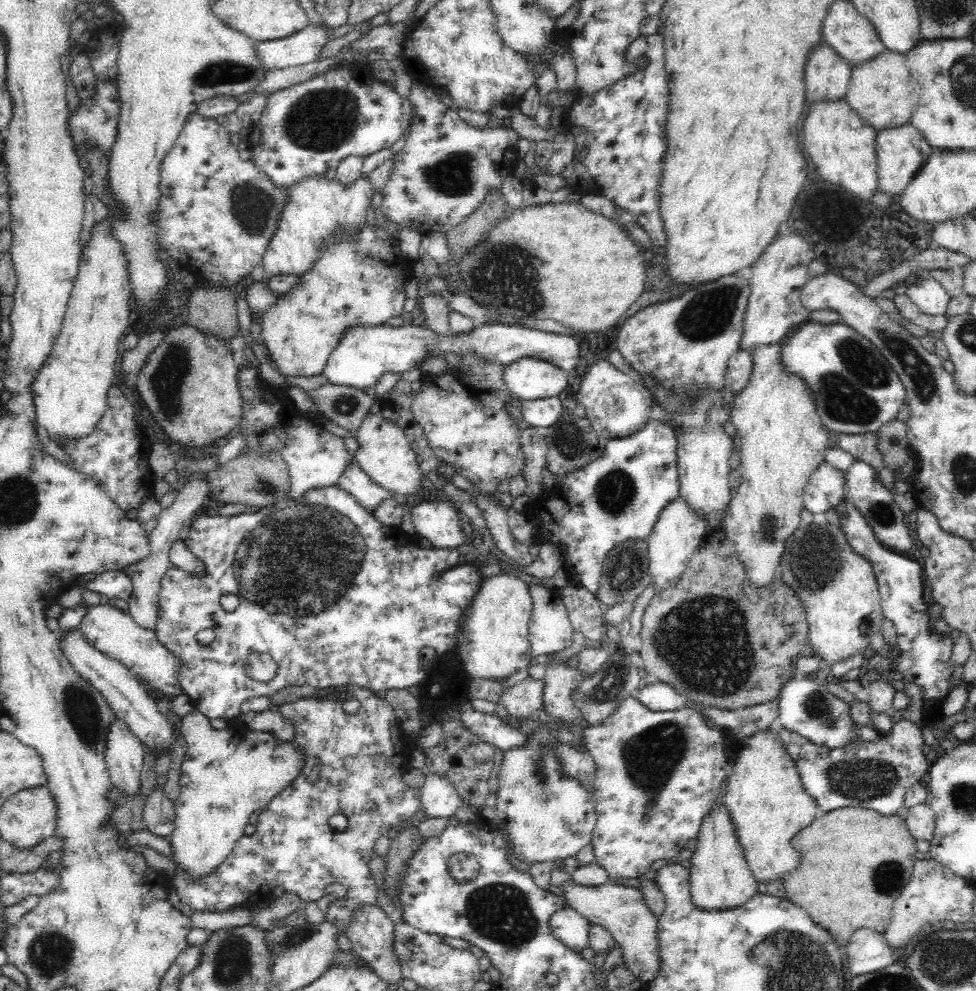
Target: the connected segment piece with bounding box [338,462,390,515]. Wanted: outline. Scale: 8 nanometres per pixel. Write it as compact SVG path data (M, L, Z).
M357 462L348 465L345 471L338 487L354 497L362 509L373 515L380 503L390 498L390 493L375 484Z

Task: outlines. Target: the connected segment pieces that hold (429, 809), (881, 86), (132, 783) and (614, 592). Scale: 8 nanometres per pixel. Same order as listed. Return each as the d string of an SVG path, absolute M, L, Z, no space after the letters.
M426 772L424 786L419 791L424 817L450 818L463 803L456 787L445 775Z
M887 49L870 60L853 65L844 99L876 130L908 123L917 104L917 86L909 73L905 55Z
M120 719L110 722L106 732L105 765L115 788L134 796L140 786L140 775L146 752L140 739Z
M624 541L606 555L595 597L608 607L623 602L633 603L650 584L652 577L648 573L647 541Z

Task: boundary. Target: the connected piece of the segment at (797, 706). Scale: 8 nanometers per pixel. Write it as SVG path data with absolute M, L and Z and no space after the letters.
M790 676L782 684L776 698L778 703L778 720L780 724L792 732L801 734L810 742L817 744L821 750L826 748L840 748L846 742L855 738L856 725L850 719L850 707L840 698L830 693L826 685L814 682L814 677Z

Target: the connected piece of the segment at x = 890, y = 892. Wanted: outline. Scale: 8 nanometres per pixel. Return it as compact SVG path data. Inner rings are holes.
M842 807L827 812L822 818L816 816L810 826L794 836L793 846L800 851L802 862L798 870L786 874L784 878L788 898L806 910L814 924L830 930L838 946L846 945L852 932L858 928L872 928L884 933L890 922L890 910L910 881L917 862L916 842L902 813L884 816L864 807Z

